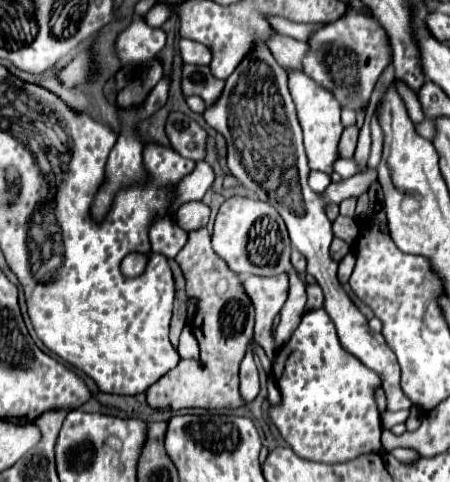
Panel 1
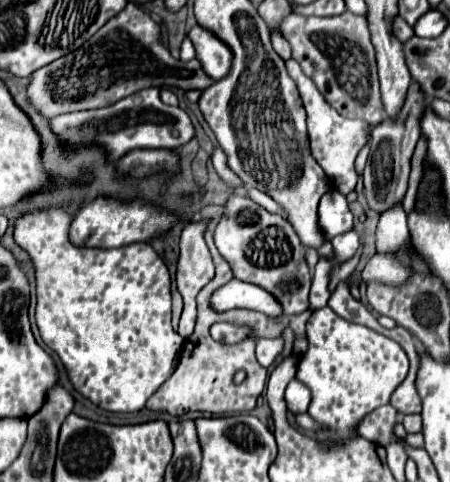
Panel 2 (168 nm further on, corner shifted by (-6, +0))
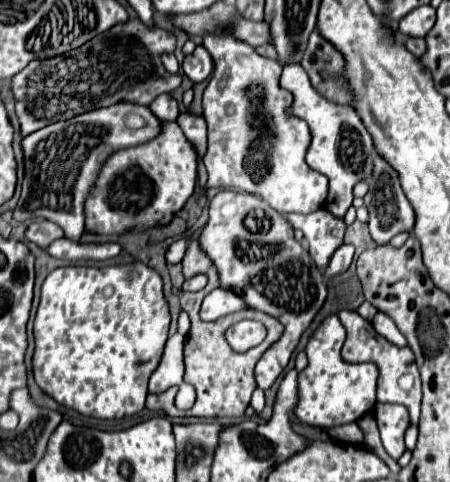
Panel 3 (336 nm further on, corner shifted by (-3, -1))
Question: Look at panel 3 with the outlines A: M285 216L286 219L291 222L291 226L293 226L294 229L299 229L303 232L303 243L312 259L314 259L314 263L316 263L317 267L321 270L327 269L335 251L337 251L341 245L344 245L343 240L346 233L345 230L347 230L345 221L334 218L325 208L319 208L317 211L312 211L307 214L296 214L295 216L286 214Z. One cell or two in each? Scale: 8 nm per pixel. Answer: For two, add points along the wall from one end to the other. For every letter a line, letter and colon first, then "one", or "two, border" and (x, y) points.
A: one

